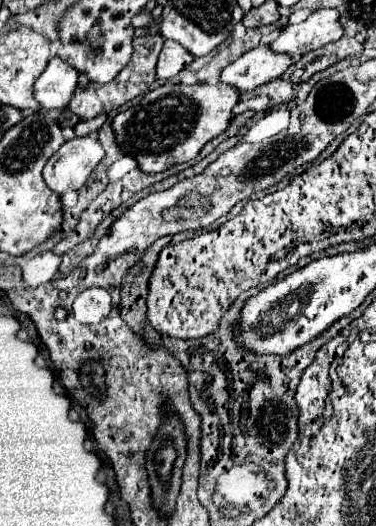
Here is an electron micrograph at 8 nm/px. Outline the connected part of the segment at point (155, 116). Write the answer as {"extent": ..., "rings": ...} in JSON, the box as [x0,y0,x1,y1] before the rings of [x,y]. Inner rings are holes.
{"extent":[113,84,239,174],"rings":[[[163,84],[147,92],[133,108],[119,112],[113,118],[113,130],[119,148],[125,154],[131,154],[143,172],[157,174],[171,164],[193,160],[209,140],[223,134],[233,120],[233,108],[237,102],[239,90],[227,84]]]}

